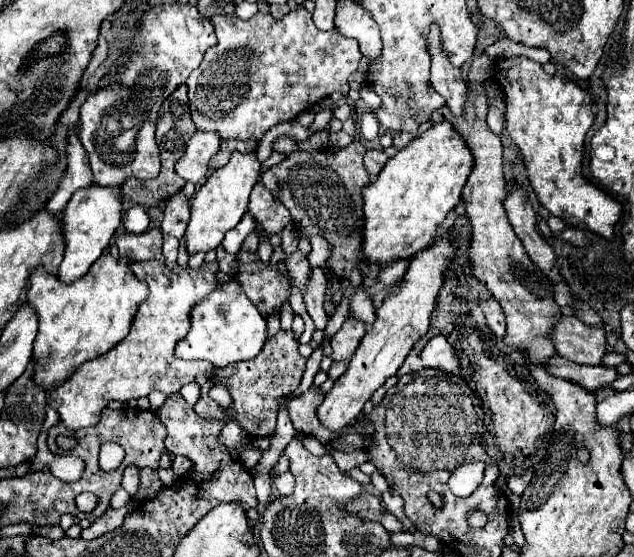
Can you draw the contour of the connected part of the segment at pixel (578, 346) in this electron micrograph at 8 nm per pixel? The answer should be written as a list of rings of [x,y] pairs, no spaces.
[[[561,317],[549,333],[557,355],[579,365],[599,365],[605,349],[605,331],[585,327],[577,317]]]

